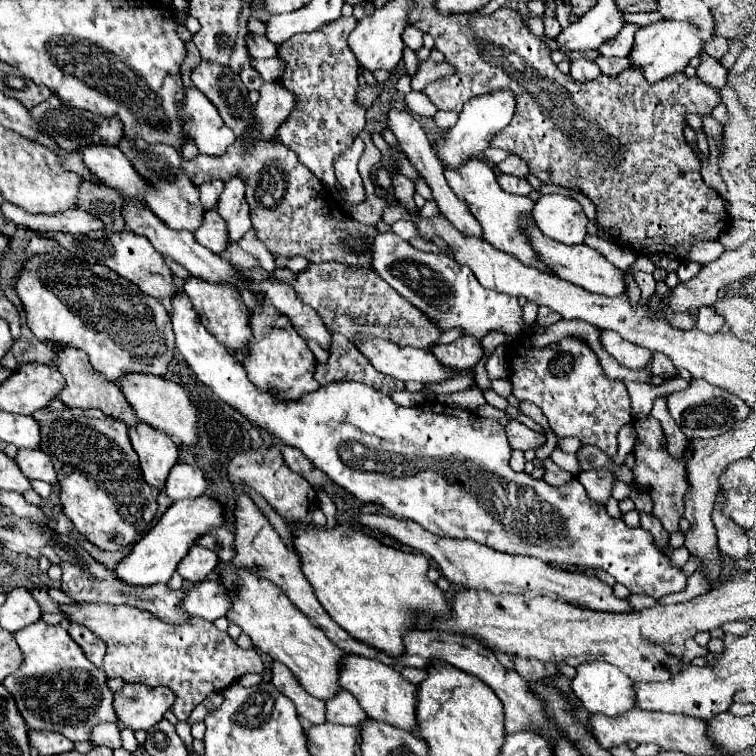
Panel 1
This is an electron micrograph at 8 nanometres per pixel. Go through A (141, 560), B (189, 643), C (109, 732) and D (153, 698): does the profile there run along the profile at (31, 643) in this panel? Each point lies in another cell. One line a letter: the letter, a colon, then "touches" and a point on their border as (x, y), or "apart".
A: apart
B: touches (105, 672)
C: touches (101, 723)
D: touches (115, 710)

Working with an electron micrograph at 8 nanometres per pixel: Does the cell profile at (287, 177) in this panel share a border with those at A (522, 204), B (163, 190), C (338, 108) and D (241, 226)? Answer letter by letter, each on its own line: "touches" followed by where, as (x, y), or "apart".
A: apart
B: touches (187, 175)
C: touches (305, 166)
D: touches (244, 195)

